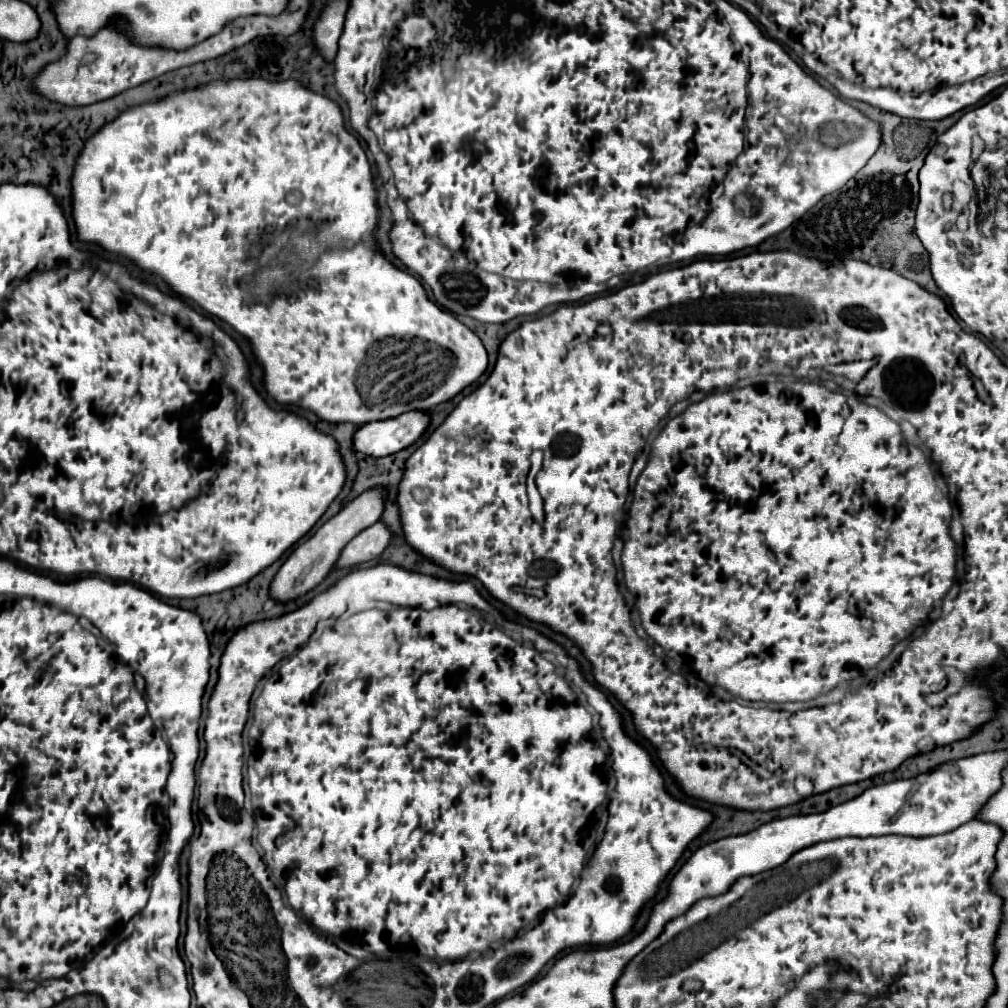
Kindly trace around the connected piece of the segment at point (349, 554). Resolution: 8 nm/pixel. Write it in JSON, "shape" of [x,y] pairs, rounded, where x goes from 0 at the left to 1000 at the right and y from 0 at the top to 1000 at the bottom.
{"shape":[[[375,517],[375,519],[367,521],[365,525],[361,525],[359,529],[355,529],[341,543],[333,561],[335,563],[349,563],[359,557],[369,557],[387,541],[387,535],[389,535],[389,527],[379,517]]]}

